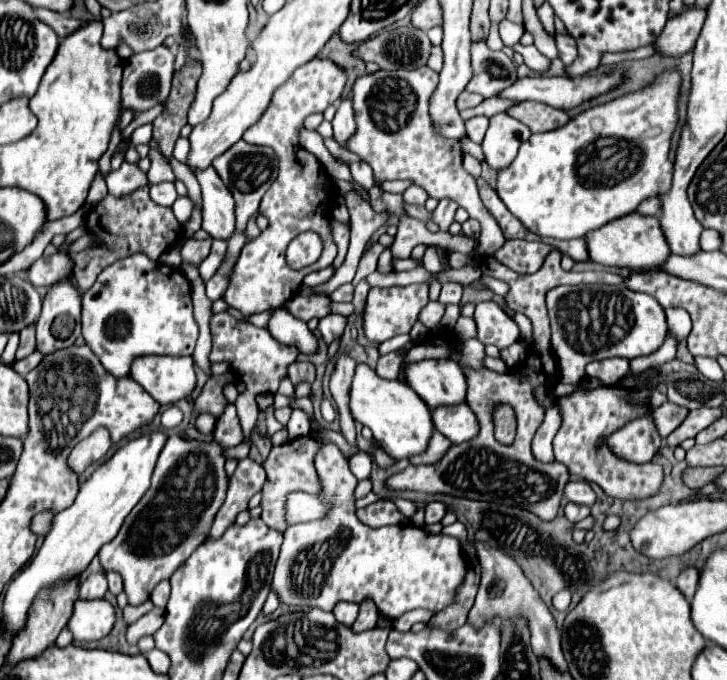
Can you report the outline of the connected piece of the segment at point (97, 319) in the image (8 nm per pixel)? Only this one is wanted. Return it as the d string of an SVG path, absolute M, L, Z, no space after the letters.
M132 254L106 266L94 286L82 294L82 336L106 372L122 378L132 356L168 354L192 356L198 328L192 316L188 282L178 268Z

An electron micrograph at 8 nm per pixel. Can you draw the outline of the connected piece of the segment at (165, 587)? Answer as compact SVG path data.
M162 580L162 582L154 588L154 592L150 594L150 600L154 602L154 606L166 608L168 596L170 596L170 582L168 582L168 580Z

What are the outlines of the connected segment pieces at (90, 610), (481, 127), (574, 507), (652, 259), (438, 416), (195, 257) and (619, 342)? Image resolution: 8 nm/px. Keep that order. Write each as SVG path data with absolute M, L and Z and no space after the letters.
M78 600L68 628L76 642L90 642L108 636L114 622L116 610L108 600Z
M476 116L476 118L466 120L466 132L468 132L468 138L474 140L476 144L482 144L486 130L488 130L488 118Z
M568 502L566 508L564 508L564 512L566 512L566 518L568 518L572 524L584 520L586 516L590 516L590 508L588 508L588 506L582 506L582 504L576 504L576 502Z
M630 212L626 216L620 216L604 224L602 228L588 232L584 238L586 238L590 260L598 264L606 264L606 266L618 266L628 270L656 270L670 254L670 248L664 242L664 236L660 232L658 218L644 216L640 212Z
M468 404L454 406L438 406L432 410L434 430L444 434L452 444L460 444L476 436L476 416L468 408Z
M186 240L180 254L182 254L182 260L190 260L194 264L200 264L208 254L210 254L210 248L212 248L212 240Z
M578 284L558 286L546 296L552 322L552 348L558 358L560 382L578 384L584 378L584 366L604 358L636 358L656 352L666 336L665 311L652 296L632 292L626 286Z

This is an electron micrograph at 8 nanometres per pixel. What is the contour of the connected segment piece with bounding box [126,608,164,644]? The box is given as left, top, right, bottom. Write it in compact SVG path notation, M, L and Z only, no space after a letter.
M152 608L148 614L144 614L140 620L136 620L134 624L128 626L128 642L136 644L142 636L154 634L164 622L164 612L158 612L158 608Z

